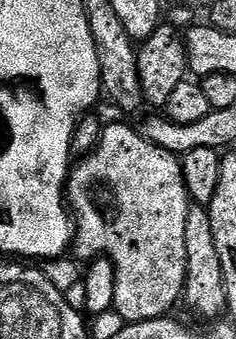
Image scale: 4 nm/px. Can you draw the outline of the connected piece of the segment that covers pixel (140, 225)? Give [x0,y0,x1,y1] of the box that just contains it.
[65,122,193,323]

